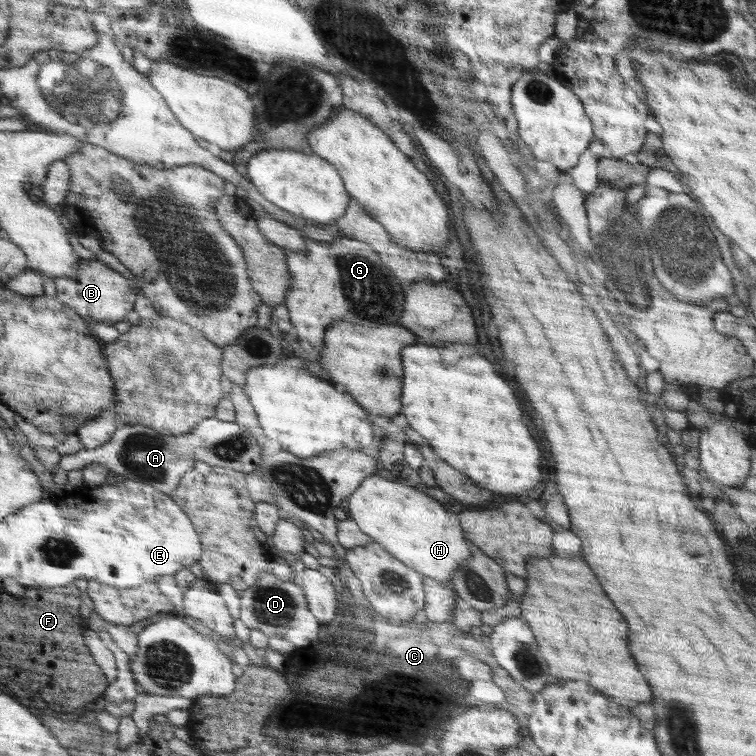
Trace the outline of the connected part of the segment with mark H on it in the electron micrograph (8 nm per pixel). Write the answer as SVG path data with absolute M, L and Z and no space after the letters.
M370 475L345 501L348 502L348 517L356 521L364 534L424 577L447 583L472 556L471 543L463 534L459 517L451 516L438 500L419 492L409 483Z

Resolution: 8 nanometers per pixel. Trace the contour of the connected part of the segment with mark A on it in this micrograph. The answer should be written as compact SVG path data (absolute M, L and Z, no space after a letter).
M215 416L201 420L193 431L181 435L156 433L144 425L123 425L122 430L118 429L112 440L100 448L82 449L80 452L62 456L52 473L58 470L80 470L92 463L98 463L124 478L145 481L170 496L178 486L181 476L194 469L196 460L202 460L211 467L220 466L227 473L235 470L250 473L260 466L261 458L264 458L262 449L263 446L258 444L257 438L251 432L238 426L236 422L225 422Z

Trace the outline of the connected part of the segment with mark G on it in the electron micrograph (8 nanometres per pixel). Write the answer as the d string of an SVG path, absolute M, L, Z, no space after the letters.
M305 236L305 250L307 250L305 253L285 250L286 264L291 274L291 287L284 305L289 310L291 324L300 342L309 348L321 349L324 346L324 330L334 321L354 322L367 327L372 327L372 324L397 324L403 311L403 285L371 246L344 236L332 242L316 241Z

